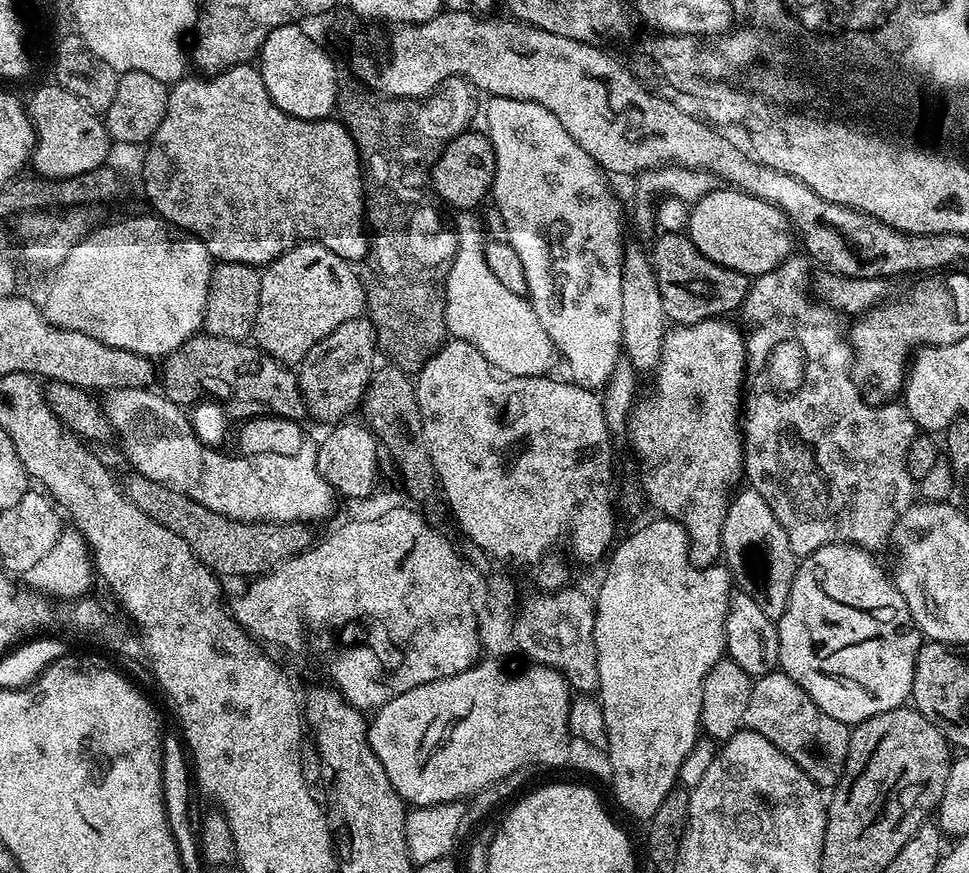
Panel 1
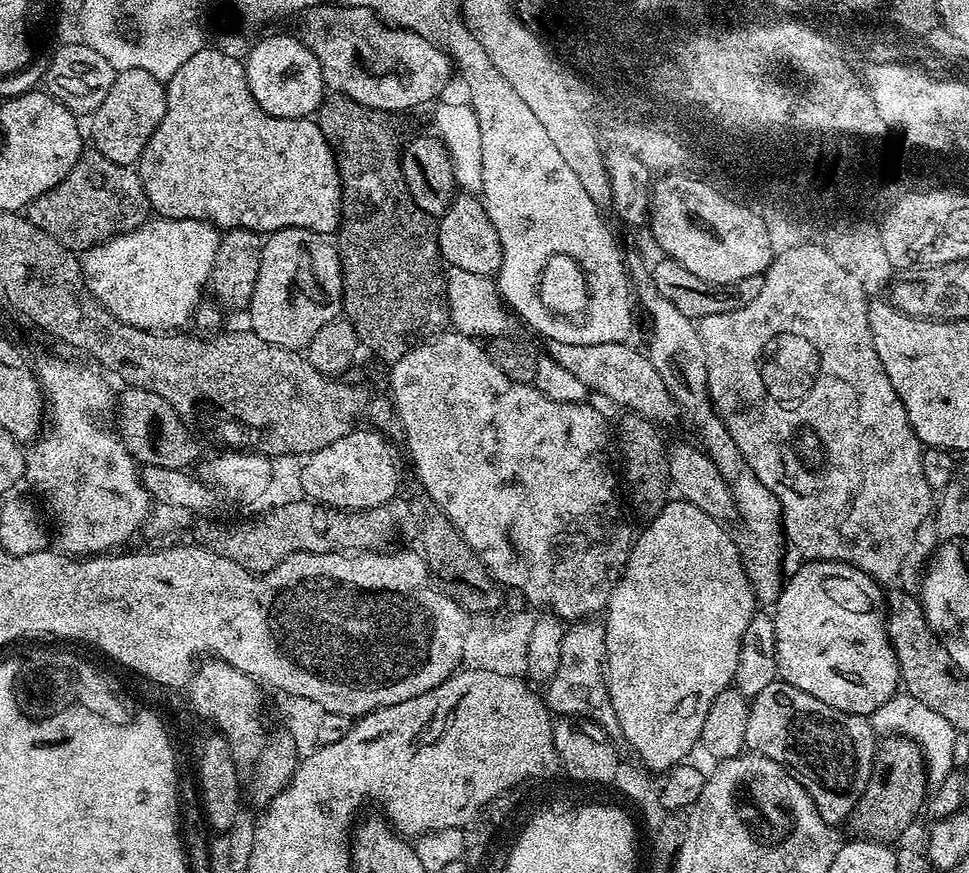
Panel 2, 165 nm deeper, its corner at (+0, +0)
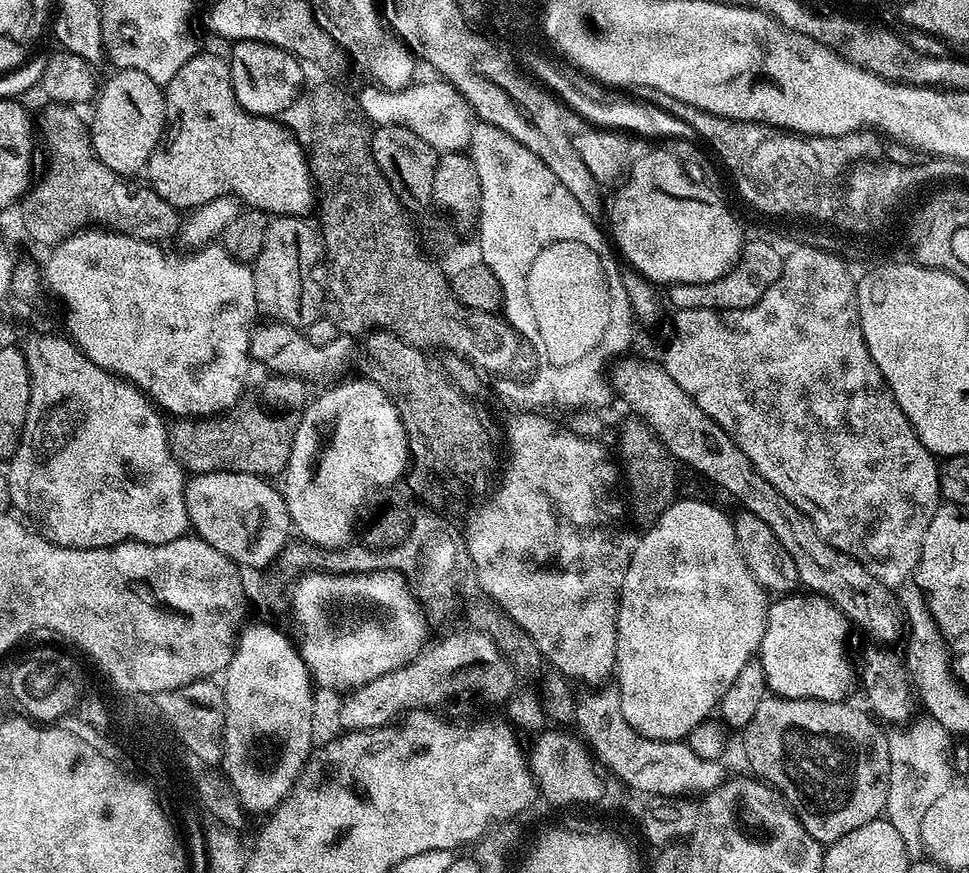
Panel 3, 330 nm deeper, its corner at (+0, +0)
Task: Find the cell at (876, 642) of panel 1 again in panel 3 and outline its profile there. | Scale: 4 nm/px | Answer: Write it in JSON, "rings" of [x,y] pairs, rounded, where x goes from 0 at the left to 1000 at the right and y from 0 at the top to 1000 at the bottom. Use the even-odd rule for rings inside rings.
{"rings":[[[809,680],[804,685],[798,686],[793,694],[793,711],[791,712],[791,722],[786,726],[786,735],[784,737],[784,745],[782,748],[782,755],[786,767],[791,772],[791,781],[793,782],[794,794],[802,797],[810,797],[816,802],[865,802],[870,803],[871,797],[879,788],[879,779],[881,784],[881,761],[875,757],[875,747],[871,743],[871,731],[875,726],[875,719],[877,721],[877,711],[875,707],[867,702],[867,698],[859,691],[858,687],[843,683],[841,680]]]}

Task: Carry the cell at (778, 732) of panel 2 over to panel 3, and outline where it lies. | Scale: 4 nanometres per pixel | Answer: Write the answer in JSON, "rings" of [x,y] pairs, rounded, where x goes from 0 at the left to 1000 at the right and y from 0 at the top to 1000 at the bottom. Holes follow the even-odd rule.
{"rings":[[[794,795],[782,808],[782,814],[778,817],[778,822],[766,835],[768,866],[772,869],[773,877],[776,879],[775,888],[801,904],[817,927],[824,942],[828,942],[832,955],[836,955],[836,960],[840,960],[848,969],[865,964],[865,960],[877,955],[877,951],[885,951],[885,946],[894,946],[894,942],[909,938],[914,923],[914,905],[918,900],[918,864],[916,863],[916,843],[910,836],[912,834],[891,810],[882,811],[881,808],[875,805],[865,802],[816,802],[810,797]]]}

